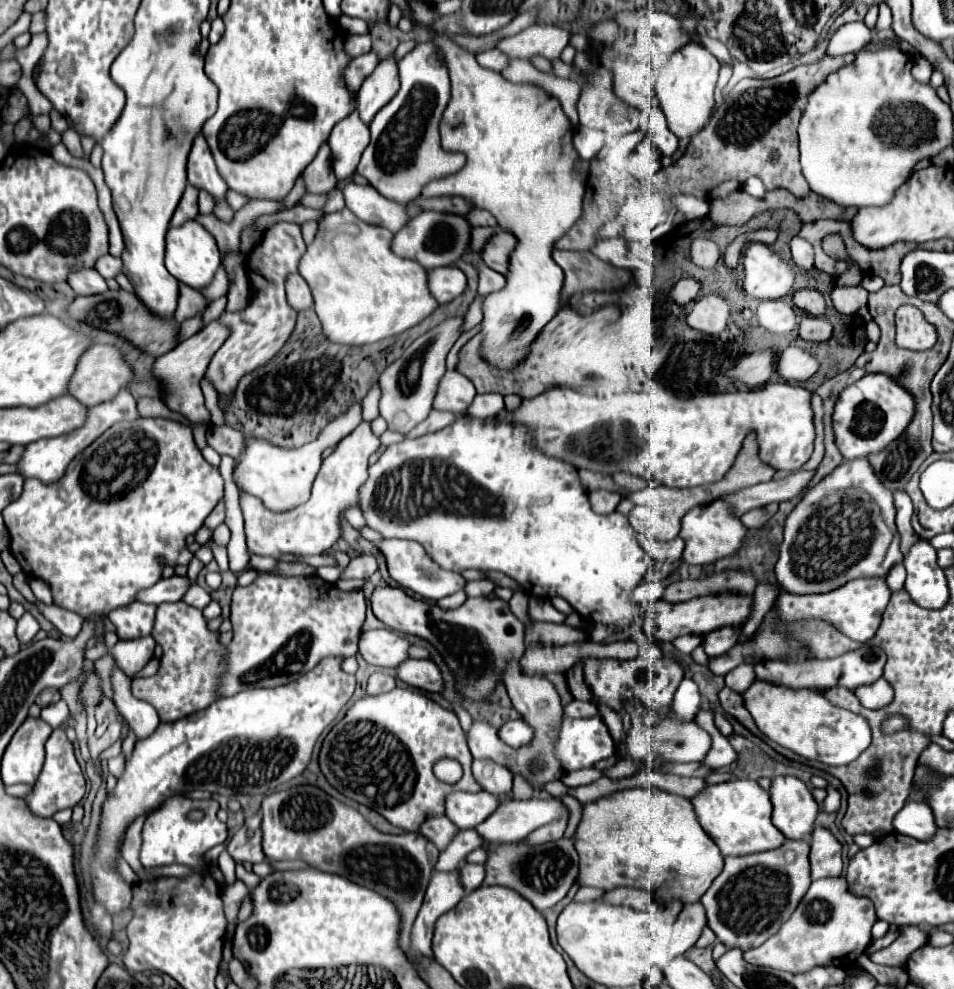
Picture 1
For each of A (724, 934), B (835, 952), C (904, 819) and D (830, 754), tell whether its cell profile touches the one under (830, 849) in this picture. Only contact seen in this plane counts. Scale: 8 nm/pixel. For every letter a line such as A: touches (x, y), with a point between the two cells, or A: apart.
A: touches (809, 860)
B: touches (826, 876)
C: apart
D: apart

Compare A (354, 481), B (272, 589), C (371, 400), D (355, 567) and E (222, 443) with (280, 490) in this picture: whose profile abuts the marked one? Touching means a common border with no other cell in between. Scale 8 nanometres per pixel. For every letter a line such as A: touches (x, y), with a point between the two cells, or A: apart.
A: touches (288, 508)
B: apart
C: touches (361, 413)
D: apart
E: touches (243, 448)

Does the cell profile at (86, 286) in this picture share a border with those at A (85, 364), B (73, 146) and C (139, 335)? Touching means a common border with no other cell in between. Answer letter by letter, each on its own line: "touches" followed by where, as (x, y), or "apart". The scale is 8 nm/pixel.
A: apart
B: apart
C: touches (93, 294)

